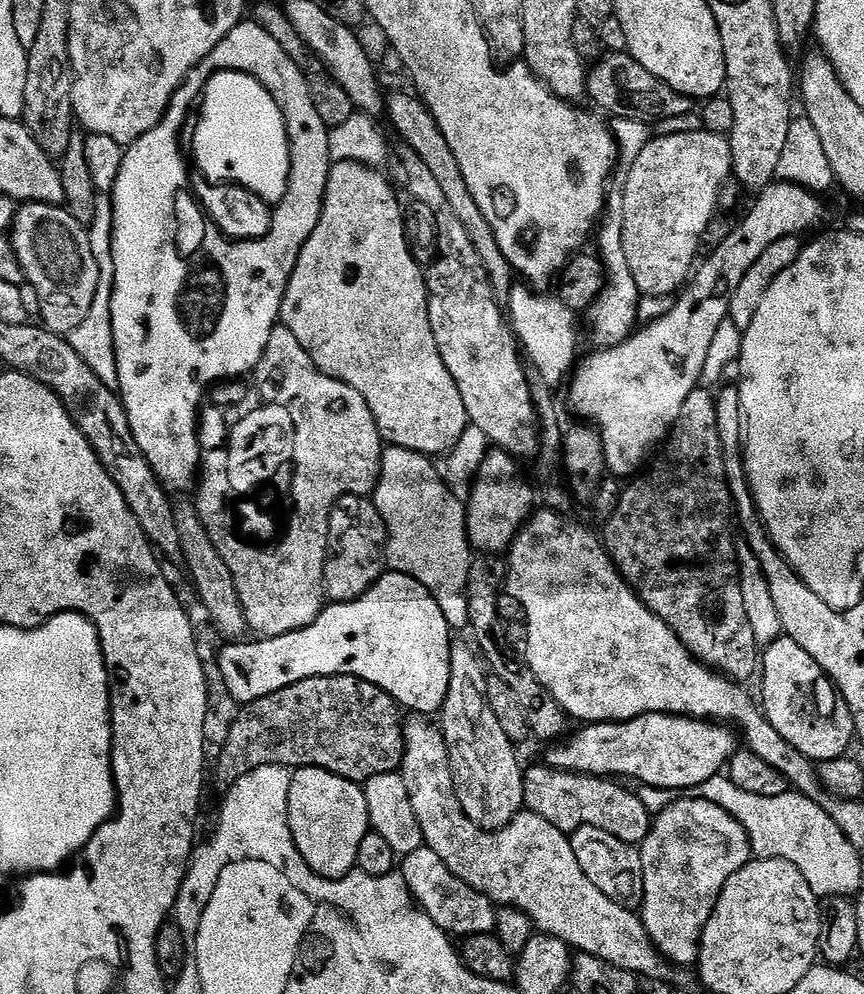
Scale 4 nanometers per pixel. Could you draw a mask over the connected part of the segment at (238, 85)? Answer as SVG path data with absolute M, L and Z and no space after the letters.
M241 69L216 70L205 86L200 108L200 120L194 132L195 167L201 174L208 172L216 180L229 180L243 186L253 197L257 196L269 206L279 204L291 185L290 172L294 154L288 134L287 117L275 98L257 80Z

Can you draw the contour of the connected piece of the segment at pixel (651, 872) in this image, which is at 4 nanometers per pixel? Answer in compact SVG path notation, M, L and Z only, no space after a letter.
M676 798L671 805L664 809L655 817L656 821L651 822L647 829L647 836L642 844L639 845L640 852L640 872L639 883L642 885L642 897L644 901L638 907L638 915L644 922L644 929L648 932L648 938L652 941L655 948L660 951L661 956L673 965L680 964L695 965L697 956L700 955L700 939L702 938L702 930L706 926L706 922L710 918L710 914L714 910L714 906L718 902L718 898L722 894L722 886L726 886L726 882L730 882L730 878L734 878L734 874L738 874L738 870L742 870L742 866L746 866L748 861L753 859L754 853L752 844L748 838L747 830L735 820L731 814L727 813L722 807L715 805L714 802L704 800L694 800L691 798Z

